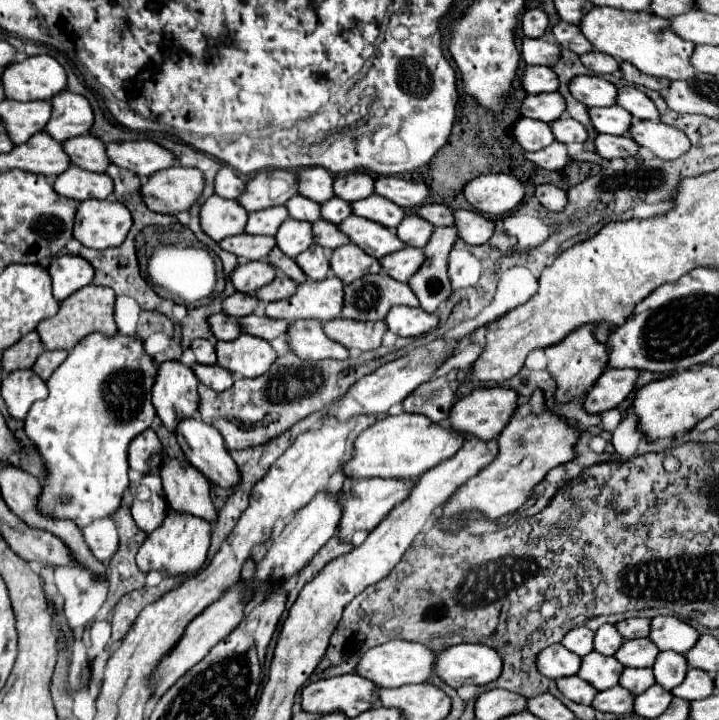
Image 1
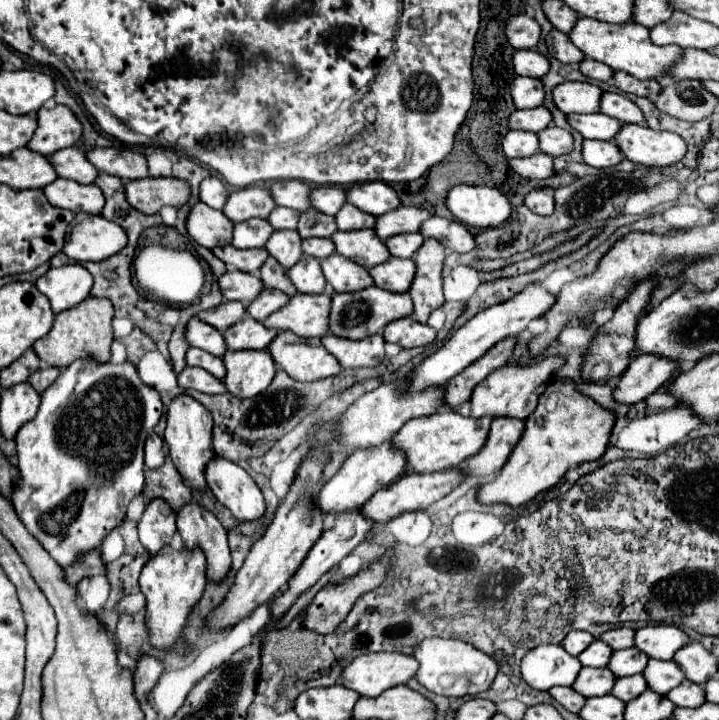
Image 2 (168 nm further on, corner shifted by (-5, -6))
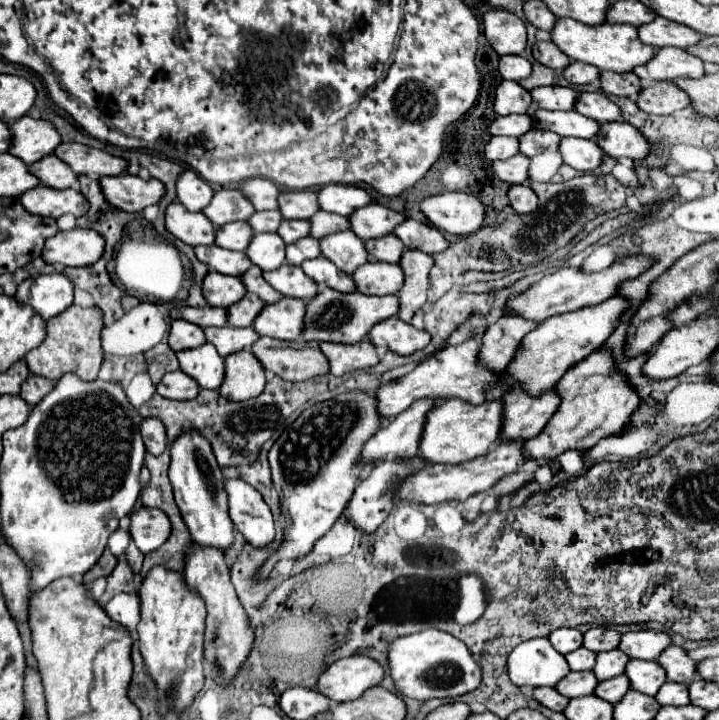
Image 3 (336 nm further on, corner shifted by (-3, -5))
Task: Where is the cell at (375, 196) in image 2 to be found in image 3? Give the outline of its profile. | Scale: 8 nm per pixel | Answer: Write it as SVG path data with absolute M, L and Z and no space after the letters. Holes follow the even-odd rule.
M326 185L316 193L318 209L338 215L350 215L352 211L372 203L372 197L358 187L352 185Z

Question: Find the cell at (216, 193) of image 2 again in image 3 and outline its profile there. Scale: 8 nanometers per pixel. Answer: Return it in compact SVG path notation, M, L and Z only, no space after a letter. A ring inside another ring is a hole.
M186 169L182 171L182 175L178 175L176 201L182 203L188 211L202 211L210 203L212 195L214 193L210 185L192 169Z

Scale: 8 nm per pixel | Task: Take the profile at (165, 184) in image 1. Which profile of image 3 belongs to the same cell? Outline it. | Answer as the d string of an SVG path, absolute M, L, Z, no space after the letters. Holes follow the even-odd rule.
M130 173L116 177L98 177L98 181L104 199L122 211L142 211L148 205L156 205L164 195L162 181L140 179Z

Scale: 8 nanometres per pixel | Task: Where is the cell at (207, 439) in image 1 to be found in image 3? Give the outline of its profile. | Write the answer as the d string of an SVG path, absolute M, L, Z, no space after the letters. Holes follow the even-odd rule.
M242 479L226 481L226 493L230 517L244 539L256 549L270 545L274 541L274 521L262 495Z

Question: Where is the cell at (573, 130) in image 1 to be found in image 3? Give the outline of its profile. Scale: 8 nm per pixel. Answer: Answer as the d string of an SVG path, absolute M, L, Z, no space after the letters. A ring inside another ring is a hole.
M534 127L520 137L520 153L526 157L534 157L542 151L556 151L558 143L560 143L558 135L554 135L552 131L542 131Z

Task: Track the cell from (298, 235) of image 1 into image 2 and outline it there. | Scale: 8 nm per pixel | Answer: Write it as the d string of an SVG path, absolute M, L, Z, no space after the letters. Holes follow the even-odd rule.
M276 230L270 240L266 242L266 250L270 252L272 258L276 258L284 268L290 268L302 258L300 252L302 238L296 230Z

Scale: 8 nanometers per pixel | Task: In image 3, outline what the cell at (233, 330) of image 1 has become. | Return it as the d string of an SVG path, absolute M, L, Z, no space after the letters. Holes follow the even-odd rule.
M172 321L170 323L170 337L168 345L172 351L182 351L182 349L194 349L200 347L206 341L204 331L190 323L190 321Z

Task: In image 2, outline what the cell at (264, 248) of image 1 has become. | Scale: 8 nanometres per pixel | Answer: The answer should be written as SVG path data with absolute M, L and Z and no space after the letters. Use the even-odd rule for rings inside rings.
M218 246L212 250L222 262L226 262L228 268L236 268L242 272L256 274L260 270L260 264L268 258L266 248L254 248L254 250L238 250L234 246Z

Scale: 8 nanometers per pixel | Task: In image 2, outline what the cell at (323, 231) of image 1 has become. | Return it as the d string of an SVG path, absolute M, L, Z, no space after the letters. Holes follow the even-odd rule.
M308 238L308 240L302 240L302 250L304 254L322 260L332 256L336 252L336 246L332 244L330 238Z

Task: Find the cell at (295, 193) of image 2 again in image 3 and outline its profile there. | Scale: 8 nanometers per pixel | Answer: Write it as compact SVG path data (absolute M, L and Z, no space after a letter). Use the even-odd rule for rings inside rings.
M248 179L246 183L242 183L240 191L242 195L246 195L246 199L250 199L256 211L278 209L278 187L268 179Z

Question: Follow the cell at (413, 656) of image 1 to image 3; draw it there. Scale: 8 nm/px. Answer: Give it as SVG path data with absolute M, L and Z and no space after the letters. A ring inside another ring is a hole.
M352 655L334 661L316 683L316 691L326 695L334 703L354 701L366 689L378 685L384 677L384 669L366 655Z

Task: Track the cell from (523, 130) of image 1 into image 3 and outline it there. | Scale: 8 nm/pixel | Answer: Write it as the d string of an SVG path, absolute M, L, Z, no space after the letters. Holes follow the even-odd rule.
M492 137L484 147L484 157L488 161L510 159L516 153L518 153L518 139L516 137Z

